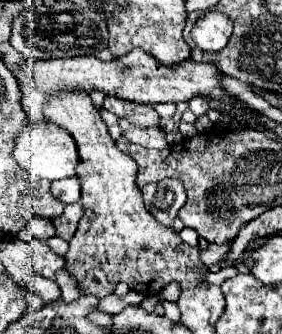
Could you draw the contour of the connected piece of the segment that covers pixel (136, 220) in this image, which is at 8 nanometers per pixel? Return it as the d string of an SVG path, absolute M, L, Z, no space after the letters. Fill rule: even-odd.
M86 90L50 94L44 104L44 118L68 130L78 145L80 164L76 176L82 184L84 216L64 256L66 270L76 278L78 288L84 294L104 298L116 290L118 282L126 282L144 296L156 296L170 282L178 282L182 290L202 284L208 268L200 260L200 248L182 242L172 226L158 224L144 208L142 192L136 186L138 164L116 148L90 94Z

